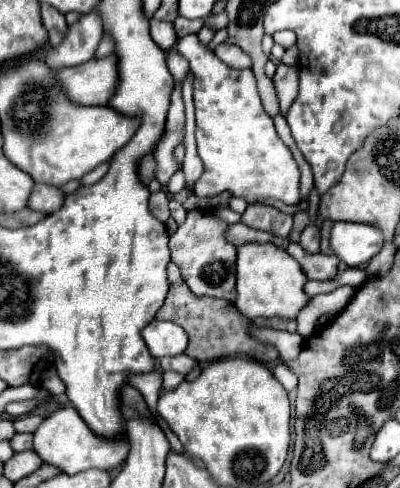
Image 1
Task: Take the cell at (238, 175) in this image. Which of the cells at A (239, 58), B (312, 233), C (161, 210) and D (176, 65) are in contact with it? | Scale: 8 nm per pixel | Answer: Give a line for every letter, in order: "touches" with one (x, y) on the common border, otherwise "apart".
A: touches (227, 64)
B: apart
C: apart
D: touches (184, 57)

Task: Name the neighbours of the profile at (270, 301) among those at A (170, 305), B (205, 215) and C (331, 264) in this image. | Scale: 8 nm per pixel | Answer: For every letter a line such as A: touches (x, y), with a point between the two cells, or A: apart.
A: touches (241, 313)
B: touches (236, 276)
C: touches (297, 262)

